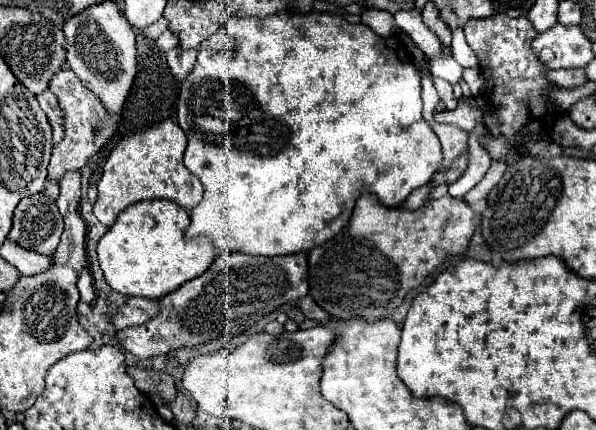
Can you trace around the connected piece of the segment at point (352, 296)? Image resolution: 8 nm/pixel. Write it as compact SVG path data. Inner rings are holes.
M363 193L355 203L347 231L343 229L335 239L309 251L309 295L335 319L363 317L369 323L383 319L447 257L463 255L477 225L479 213L449 195L407 211L383 207L375 195Z

